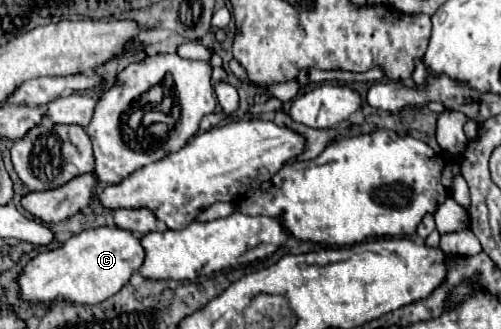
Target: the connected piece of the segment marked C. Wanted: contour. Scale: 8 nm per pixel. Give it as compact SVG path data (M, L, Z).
M95 227L73 235L61 247L37 253L19 271L19 291L21 299L35 305L47 303L77 303L77 305L97 305L129 281L129 277L141 267L145 251L141 249L139 235L119 227Z

